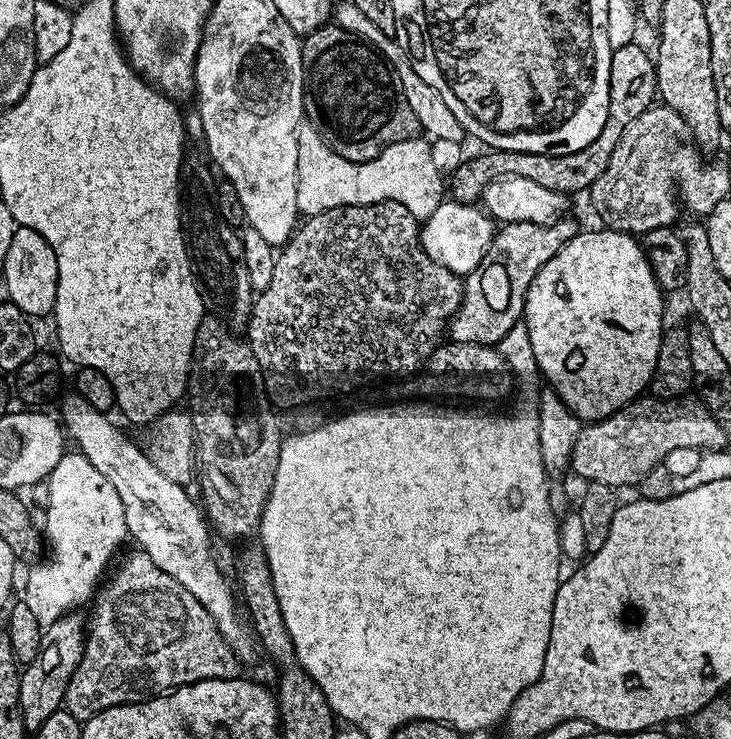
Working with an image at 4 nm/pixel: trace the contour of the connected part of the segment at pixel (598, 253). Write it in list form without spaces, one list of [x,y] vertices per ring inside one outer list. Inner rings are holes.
[[[607,226],[601,227],[601,229],[601,232],[577,231],[576,236],[570,238],[570,242],[566,242],[566,246],[562,246],[562,250],[558,250],[558,254],[554,254],[554,258],[550,258],[550,262],[546,262],[546,266],[542,266],[542,270],[538,270],[534,282],[530,282],[530,290],[526,294],[522,317],[522,322],[530,330],[530,346],[534,346],[534,358],[539,375],[545,376],[552,383],[549,384],[551,391],[559,394],[562,402],[566,402],[566,406],[570,406],[574,415],[579,416],[584,422],[603,420],[611,412],[617,412],[624,405],[632,403],[643,393],[640,392],[643,388],[645,391],[649,387],[652,371],[658,362],[660,339],[664,337],[666,331],[666,323],[664,324],[664,299],[666,296],[661,291],[658,281],[655,280],[647,251],[642,247],[641,241],[635,235],[616,232]]]

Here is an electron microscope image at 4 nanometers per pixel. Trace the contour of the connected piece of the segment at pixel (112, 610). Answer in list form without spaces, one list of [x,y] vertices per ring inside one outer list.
[[[136,550],[106,584],[95,593],[96,609],[86,628],[82,662],[78,670],[74,670],[64,695],[66,711],[75,720],[83,722],[119,704],[135,704],[153,694],[197,684],[199,680],[231,680],[239,673],[236,671],[242,667],[241,661],[218,630],[214,618],[210,618],[206,606],[202,606],[186,586],[158,570],[144,551]]]

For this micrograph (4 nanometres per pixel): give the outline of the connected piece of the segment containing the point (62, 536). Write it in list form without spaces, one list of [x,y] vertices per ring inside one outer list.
[[[78,450],[69,451],[54,466],[49,474],[50,500],[46,511],[43,513],[42,532],[46,537],[46,544],[52,547],[52,557],[45,564],[36,562],[31,565],[28,572],[28,581],[24,584],[22,603],[30,606],[34,618],[38,618],[41,626],[58,622],[69,612],[79,609],[84,599],[91,597],[97,586],[101,583],[100,575],[108,566],[112,555],[120,548],[123,540],[129,539],[126,526],[126,514],[122,514],[122,498],[118,498],[118,490],[110,486],[110,481],[103,474],[98,474],[94,466]]]

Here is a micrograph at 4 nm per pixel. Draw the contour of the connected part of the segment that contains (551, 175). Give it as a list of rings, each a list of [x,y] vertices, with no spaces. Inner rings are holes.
[[[640,42],[613,48],[606,126],[602,126],[598,138],[594,138],[590,146],[582,150],[574,150],[574,154],[562,154],[561,156],[484,150],[481,156],[476,156],[473,160],[472,157],[465,159],[464,163],[451,172],[451,199],[463,204],[476,204],[483,197],[486,186],[490,186],[490,182],[494,182],[499,176],[528,176],[530,182],[538,182],[538,186],[546,186],[546,190],[558,190],[565,194],[587,193],[592,183],[606,170],[610,162],[610,154],[614,154],[614,146],[618,146],[626,126],[630,126],[630,122],[634,122],[638,114],[653,107],[657,96],[656,62],[653,53],[649,49],[647,52]]]

